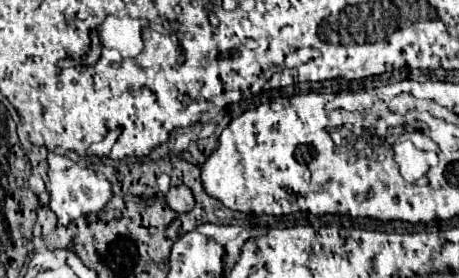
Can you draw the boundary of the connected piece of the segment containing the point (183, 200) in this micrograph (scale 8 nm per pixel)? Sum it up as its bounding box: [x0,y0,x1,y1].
[166,185,194,213]

